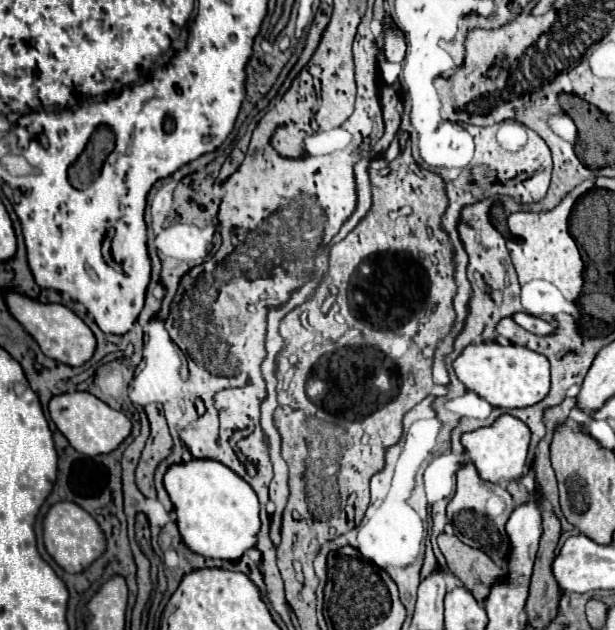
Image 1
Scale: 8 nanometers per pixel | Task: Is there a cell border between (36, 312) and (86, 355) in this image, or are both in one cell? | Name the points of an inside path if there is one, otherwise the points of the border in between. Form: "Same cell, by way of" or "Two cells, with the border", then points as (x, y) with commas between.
Same cell, by way of (46, 323)

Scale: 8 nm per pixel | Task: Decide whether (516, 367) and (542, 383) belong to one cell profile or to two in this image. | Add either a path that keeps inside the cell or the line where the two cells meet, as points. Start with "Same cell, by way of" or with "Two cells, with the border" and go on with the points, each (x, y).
Same cell, by way of (529, 380)

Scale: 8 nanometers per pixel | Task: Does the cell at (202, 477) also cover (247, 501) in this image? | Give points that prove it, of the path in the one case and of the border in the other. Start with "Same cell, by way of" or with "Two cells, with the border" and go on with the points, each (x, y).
Same cell, by way of (223, 487)

